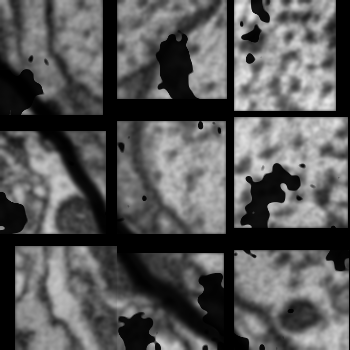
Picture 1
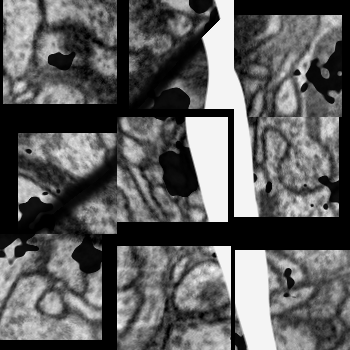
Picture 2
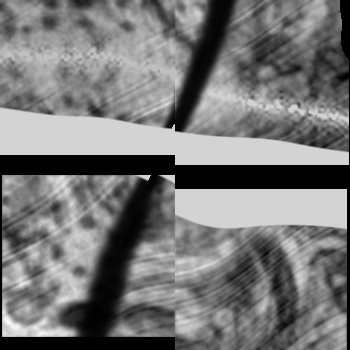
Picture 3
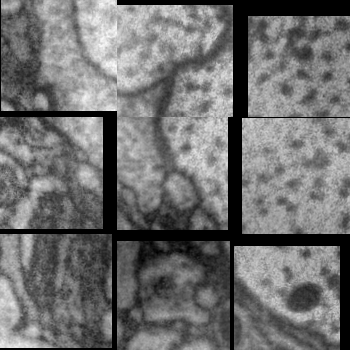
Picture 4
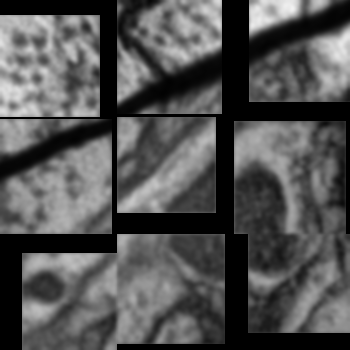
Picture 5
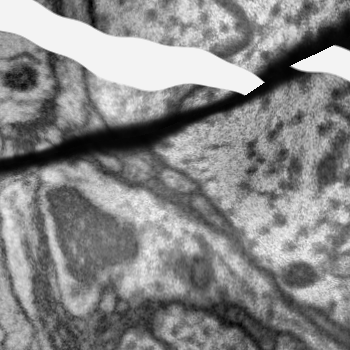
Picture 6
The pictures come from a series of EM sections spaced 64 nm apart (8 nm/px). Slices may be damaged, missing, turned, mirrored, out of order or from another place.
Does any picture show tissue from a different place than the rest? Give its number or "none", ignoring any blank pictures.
2

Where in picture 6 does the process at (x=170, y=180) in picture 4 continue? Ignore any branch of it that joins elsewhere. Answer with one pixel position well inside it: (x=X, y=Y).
(x=175, y=181)

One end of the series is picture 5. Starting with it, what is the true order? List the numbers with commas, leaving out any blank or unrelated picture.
5, 1, 6, 3, 4

